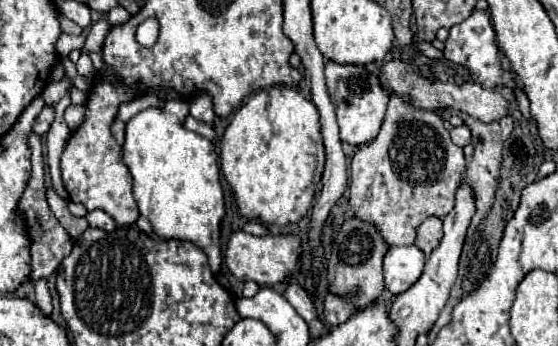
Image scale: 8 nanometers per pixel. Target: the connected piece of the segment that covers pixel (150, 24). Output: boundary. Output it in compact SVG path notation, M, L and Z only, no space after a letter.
M155 17L145 20L136 31L136 40L145 47L151 47L158 38L159 23Z

